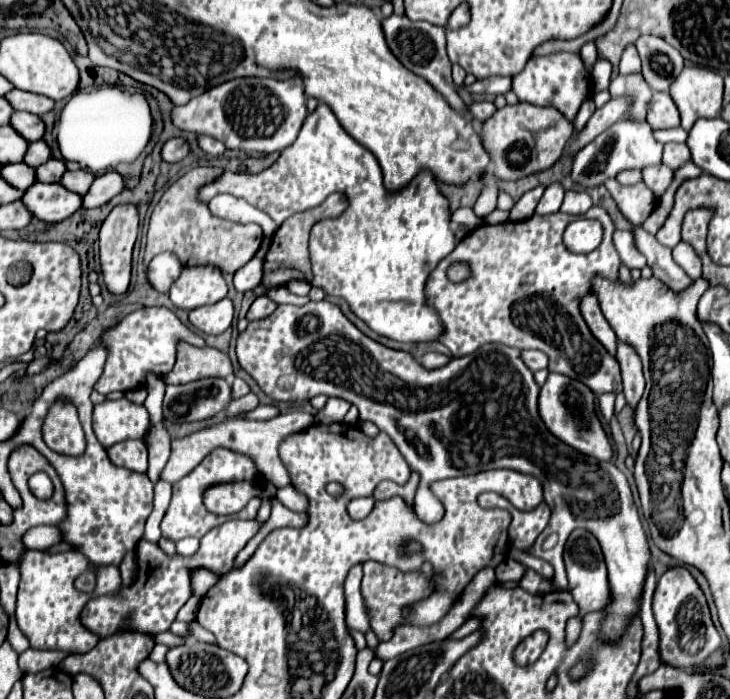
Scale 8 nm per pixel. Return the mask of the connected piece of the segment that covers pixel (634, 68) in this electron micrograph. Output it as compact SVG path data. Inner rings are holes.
M634 44L626 46L620 58L620 74L630 74L630 72L640 72L640 56Z

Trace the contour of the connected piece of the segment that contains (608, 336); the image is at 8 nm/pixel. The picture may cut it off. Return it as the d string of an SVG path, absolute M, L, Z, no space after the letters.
M588 294L582 298L580 302L580 310L584 314L584 320L588 322L588 328L592 330L594 338L614 356L616 354L616 344L618 344L618 338L614 334L614 330L610 328L608 320L604 318L598 302L596 302L596 296L594 294Z

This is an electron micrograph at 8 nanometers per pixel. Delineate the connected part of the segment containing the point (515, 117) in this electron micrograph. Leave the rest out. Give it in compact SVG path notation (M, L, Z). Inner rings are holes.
M514 104L504 106L492 114L482 124L482 146L490 154L494 164L492 176L496 180L518 180L542 170L548 170L564 152L568 140L572 138L572 122L568 122L556 108L552 106L532 106L532 104Z

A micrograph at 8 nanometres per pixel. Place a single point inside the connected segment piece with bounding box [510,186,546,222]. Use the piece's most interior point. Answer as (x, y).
(526, 205)

